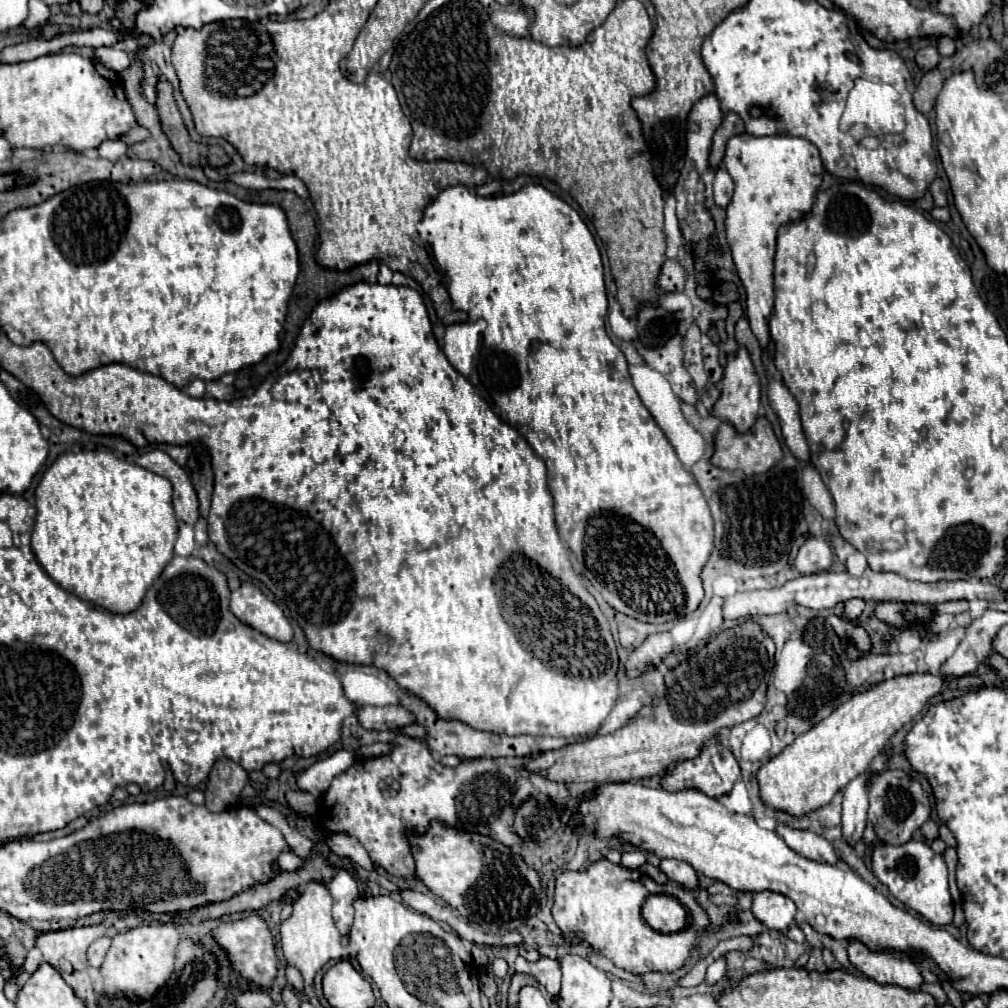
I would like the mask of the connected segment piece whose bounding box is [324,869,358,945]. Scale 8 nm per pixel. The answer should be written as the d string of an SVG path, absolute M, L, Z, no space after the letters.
M340 869L324 885L326 885L326 889L330 891L330 895L334 899L332 917L334 917L336 927L342 933L342 943L346 945L346 941L348 941L346 935L348 935L348 929L350 929L350 925L354 921L354 901L358 897L358 883L346 869Z

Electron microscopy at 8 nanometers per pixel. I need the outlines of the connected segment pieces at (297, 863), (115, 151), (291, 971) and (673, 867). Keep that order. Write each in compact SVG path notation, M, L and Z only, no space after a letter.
M288 851L288 853L282 853L282 855L278 857L278 865L280 865L280 869L282 869L282 871L294 873L294 871L298 871L298 869L302 869L302 867L304 867L304 861L302 861L296 853Z
M114 139L114 141L104 141L98 149L100 149L100 157L116 161L116 159L120 159L128 153L128 143L124 143L120 139Z
M286 967L286 971L288 971L288 983L302 995L302 993L304 993L304 983L302 983L300 971L294 969L294 967Z
M662 859L662 861L660 861L660 871L664 871L670 881L676 881L676 883L688 887L688 889L692 889L692 887L698 885L696 871L694 871L686 861Z

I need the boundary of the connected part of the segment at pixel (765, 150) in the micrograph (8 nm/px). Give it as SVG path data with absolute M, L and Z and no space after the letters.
M736 135L726 145L724 167L734 179L734 195L730 205L726 207L726 241L738 271L738 277L746 289L748 303L748 319L754 335L758 337L762 349L768 343L768 317L774 303L774 285L772 285L772 269L774 269L774 251L776 251L776 231L780 225L792 221L792 217L802 217L812 209L816 189L822 183L822 159L808 139L804 137L754 137L754 135Z

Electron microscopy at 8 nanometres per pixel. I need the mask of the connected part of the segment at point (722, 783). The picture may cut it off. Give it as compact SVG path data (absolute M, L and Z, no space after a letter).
M710 741L708 745L704 745L700 749L700 753L694 759L684 759L678 761L672 769L666 771L666 775L662 775L660 785L666 791L684 791L684 789L696 789L704 795L710 795L714 799L728 795L732 791L732 787L742 779L740 767L732 755L732 751L728 747L724 747L718 741Z

